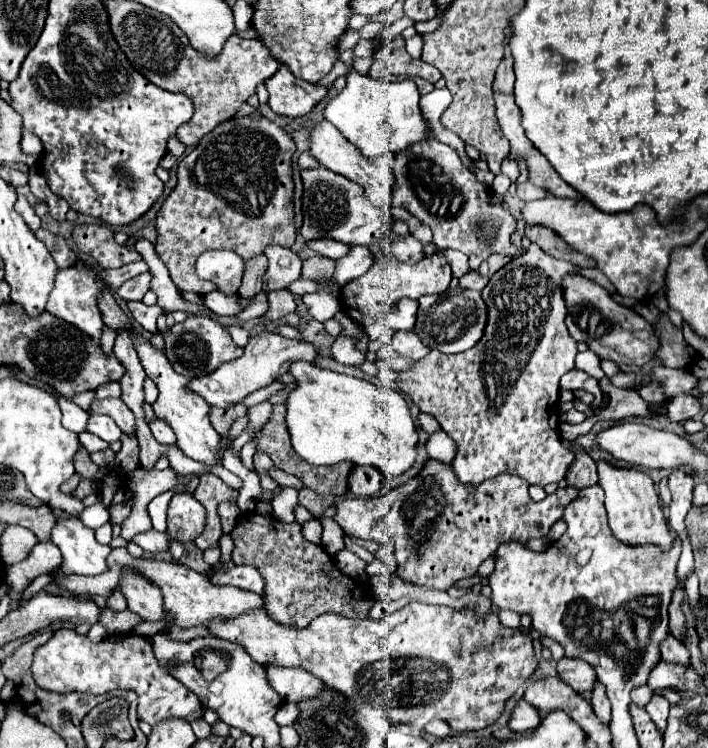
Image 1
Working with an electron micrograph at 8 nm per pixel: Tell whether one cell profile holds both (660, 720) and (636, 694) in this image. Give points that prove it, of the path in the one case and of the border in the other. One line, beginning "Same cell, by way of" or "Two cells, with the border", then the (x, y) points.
Two cells, with the border (646, 708), (646, 706), (651, 702), (651, 699), (653, 698), (655, 691)

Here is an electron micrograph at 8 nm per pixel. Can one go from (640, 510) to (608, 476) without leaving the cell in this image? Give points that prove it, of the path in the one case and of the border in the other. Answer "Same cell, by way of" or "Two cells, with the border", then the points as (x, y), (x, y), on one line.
Same cell, by way of (632, 504)

